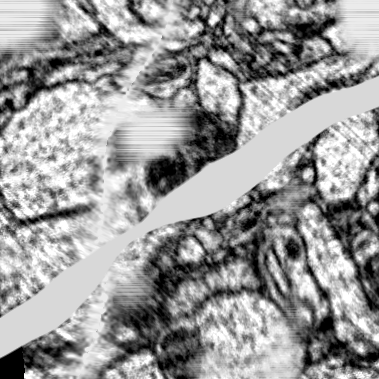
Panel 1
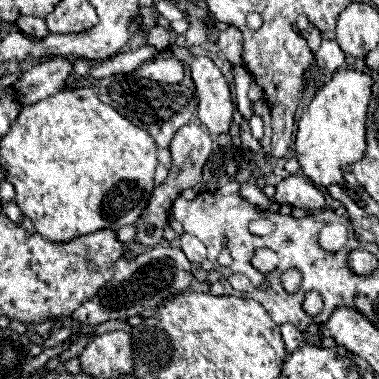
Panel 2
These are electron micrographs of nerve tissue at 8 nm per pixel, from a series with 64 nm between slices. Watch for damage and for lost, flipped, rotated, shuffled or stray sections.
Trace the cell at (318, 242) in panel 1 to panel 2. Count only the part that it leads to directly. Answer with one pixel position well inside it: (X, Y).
(358, 336)

